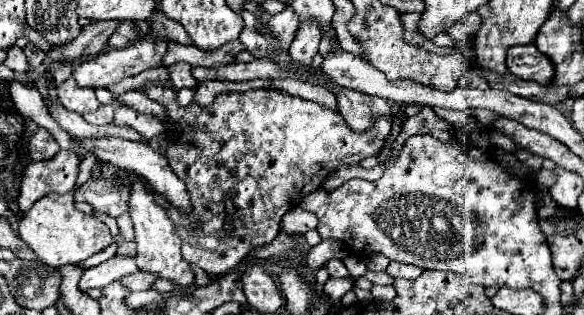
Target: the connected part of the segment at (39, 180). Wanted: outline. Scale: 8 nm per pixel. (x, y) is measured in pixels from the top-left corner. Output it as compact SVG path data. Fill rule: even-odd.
M61 150L55 158L43 162L31 162L23 174L21 194L17 198L19 210L27 212L39 198L49 192L67 194L75 190L79 164L81 158L69 150Z

